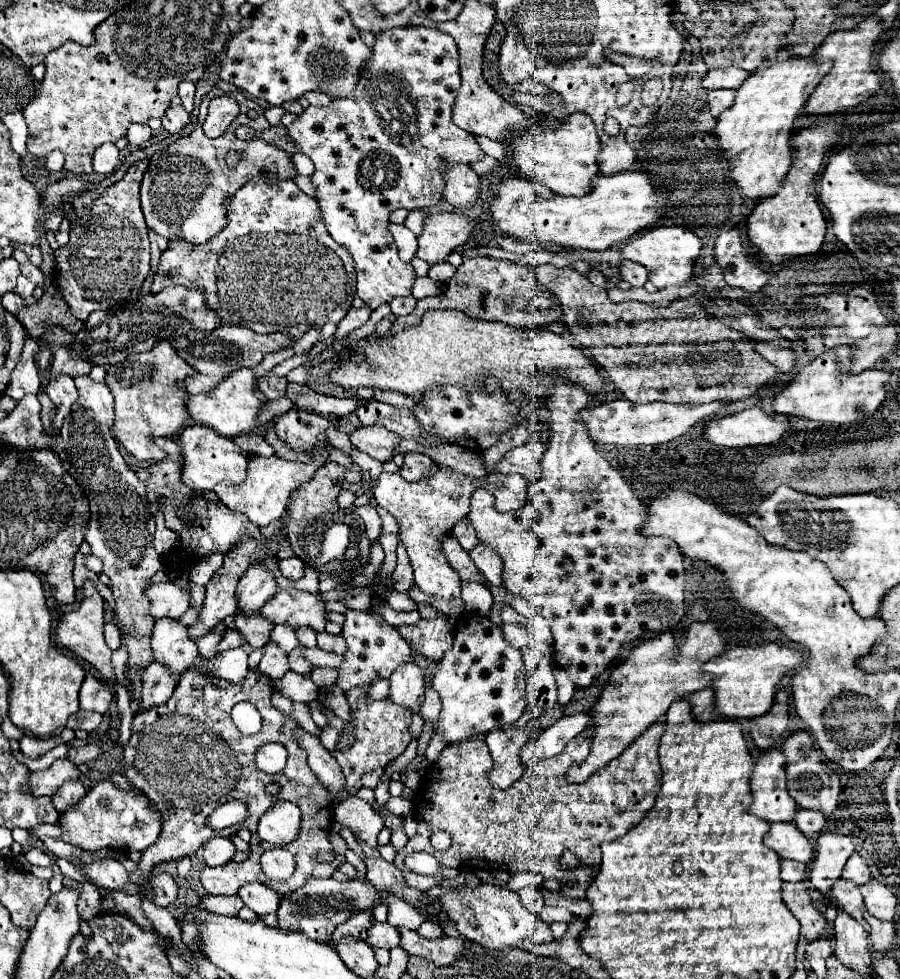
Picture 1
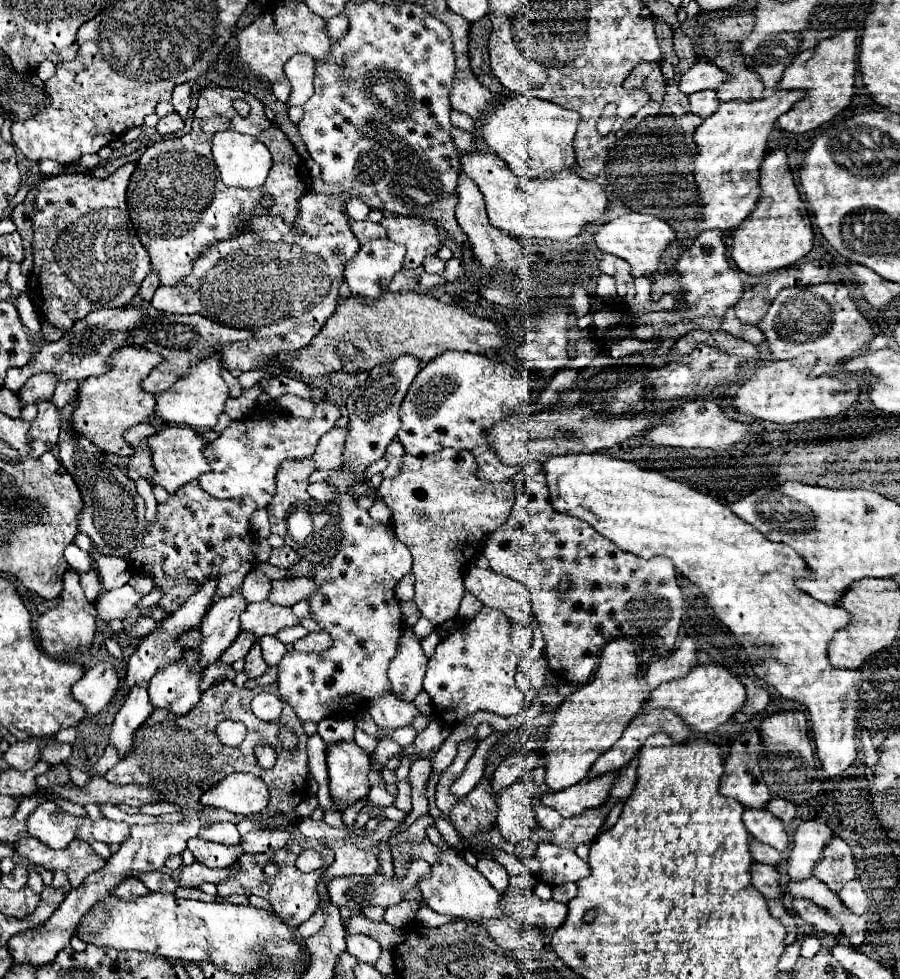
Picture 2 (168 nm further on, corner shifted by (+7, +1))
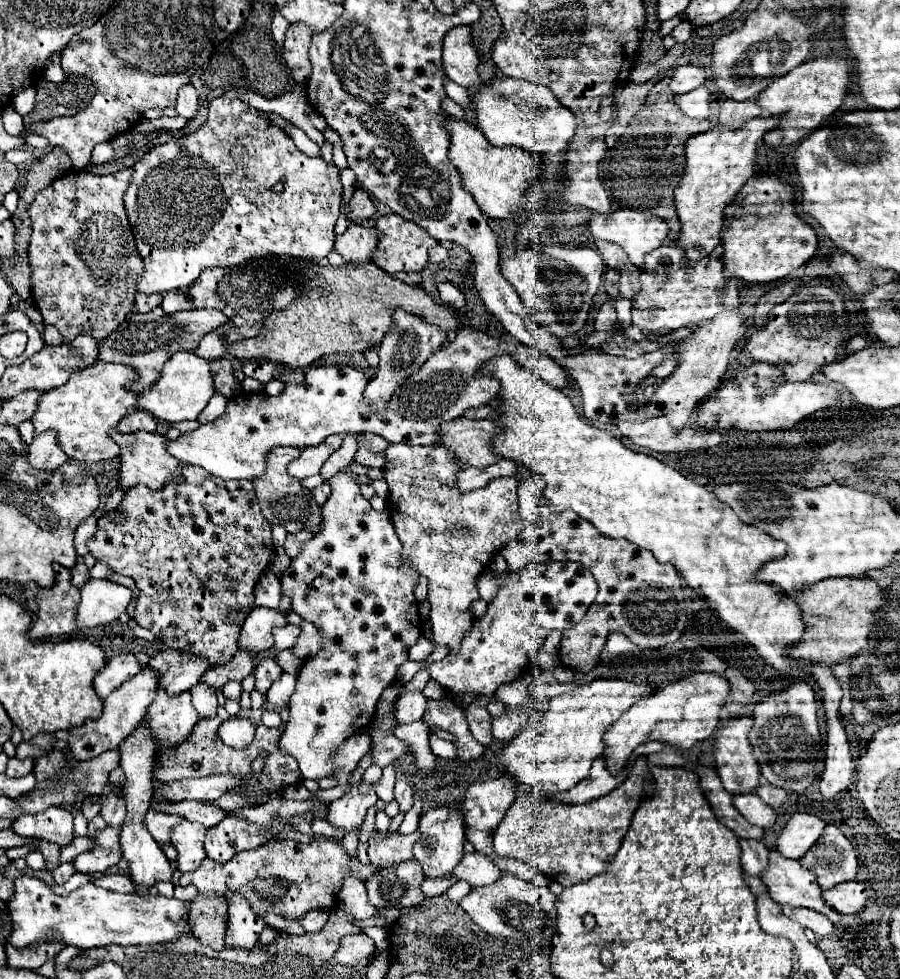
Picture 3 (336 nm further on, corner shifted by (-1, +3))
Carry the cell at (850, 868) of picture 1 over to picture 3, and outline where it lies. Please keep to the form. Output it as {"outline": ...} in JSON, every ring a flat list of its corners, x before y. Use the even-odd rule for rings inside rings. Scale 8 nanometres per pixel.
{"outline":[[832,824,824,828,824,834,818,838,816,846,800,862,818,874,818,884,824,890,830,890,840,882,854,880,858,872,854,846]]}

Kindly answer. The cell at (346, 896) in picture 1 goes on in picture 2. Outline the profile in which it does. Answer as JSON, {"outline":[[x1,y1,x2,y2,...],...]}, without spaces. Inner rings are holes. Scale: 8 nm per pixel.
{"outline":[[414,860,410,870,406,872,404,878,398,878,398,876,384,876,384,874,372,874,372,876,352,876,352,878,338,878,338,880,332,880,330,886,328,886,328,892,330,892,330,898,336,906,348,906,352,910,352,914,360,914,362,908,366,906,382,906,382,908,388,908,388,906,394,906,394,904,400,904,406,896,406,892,410,892,418,878,422,876,428,876,430,874,430,864,426,864,424,860]]}

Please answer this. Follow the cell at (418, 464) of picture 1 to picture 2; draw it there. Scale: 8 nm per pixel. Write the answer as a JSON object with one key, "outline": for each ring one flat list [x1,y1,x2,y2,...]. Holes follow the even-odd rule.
{"outline":[[392,440,392,442,388,444,388,448,386,448,386,454,384,454,384,460,388,462,388,466,380,472,382,478,390,478,390,476,396,476,396,474,398,474,402,454,404,454,404,448,398,444,398,440]]}

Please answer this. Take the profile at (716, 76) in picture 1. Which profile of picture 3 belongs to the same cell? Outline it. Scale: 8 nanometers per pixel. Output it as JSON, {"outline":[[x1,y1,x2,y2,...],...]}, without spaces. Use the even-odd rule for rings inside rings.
{"outline":[[688,64,688,66,678,66,672,74,672,82,670,82,670,88,674,94,686,94,698,86,704,86,708,80,708,72,706,68,702,66,694,66,694,64]]}

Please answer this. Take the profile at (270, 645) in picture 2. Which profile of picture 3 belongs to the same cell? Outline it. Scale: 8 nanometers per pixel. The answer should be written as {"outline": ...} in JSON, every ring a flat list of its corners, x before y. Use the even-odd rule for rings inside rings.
{"outline":[[282,672,282,676,270,686,266,700,270,704,276,704,276,706,288,706,290,694,294,692,294,684,296,684,296,676]]}

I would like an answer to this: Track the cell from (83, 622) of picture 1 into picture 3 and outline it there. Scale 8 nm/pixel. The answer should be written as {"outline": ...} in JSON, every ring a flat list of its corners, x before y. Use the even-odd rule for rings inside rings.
{"outline":[[54,564,54,570,56,570,56,584,52,588,38,588,36,594,38,594,38,618,30,630,30,638,32,640,42,640,42,638,48,638,48,636,64,636,64,634,72,634,76,630,80,630,78,622,76,622,76,610,78,610,78,602,80,602,80,590,76,586,72,586,72,572,68,568,56,568]]}

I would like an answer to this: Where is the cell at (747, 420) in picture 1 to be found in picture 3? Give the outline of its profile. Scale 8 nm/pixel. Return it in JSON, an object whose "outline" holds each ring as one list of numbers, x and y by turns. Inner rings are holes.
{"outline":[[666,416,648,418,646,422,620,422,618,428,622,436,628,436,636,446,648,448,652,452,686,452,704,448,706,444,710,444,710,440,704,438,704,432,716,434,714,442,720,442,720,432,694,430,694,428,684,428,682,432,674,432]]}

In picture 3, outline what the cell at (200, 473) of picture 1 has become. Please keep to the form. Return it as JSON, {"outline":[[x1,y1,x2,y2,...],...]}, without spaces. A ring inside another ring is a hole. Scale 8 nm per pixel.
{"outline":[[112,430,110,436,120,444,122,452,122,466,120,466,120,484,122,488,130,488,136,484,146,484,152,490,162,490,166,484,172,482,174,476,182,472,182,462,178,462,172,454,166,450,166,436,162,434,150,434,150,432,134,432,134,434,120,434,118,430]]}

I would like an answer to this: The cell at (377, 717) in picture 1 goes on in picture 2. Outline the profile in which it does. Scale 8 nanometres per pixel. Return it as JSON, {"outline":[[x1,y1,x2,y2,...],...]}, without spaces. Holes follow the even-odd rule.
{"outline":[[340,742,328,748,330,798,338,812,344,812,368,796,368,772,370,758,356,742]]}

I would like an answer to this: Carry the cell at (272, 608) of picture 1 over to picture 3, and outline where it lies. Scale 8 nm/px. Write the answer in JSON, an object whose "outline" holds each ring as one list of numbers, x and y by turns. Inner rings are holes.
{"outline":[[266,606,254,608,242,624,240,638,238,638,238,648,252,650,254,654,270,650,274,646,272,630,276,626,286,626,286,624,288,622,286,622,286,616,282,612,266,608]]}

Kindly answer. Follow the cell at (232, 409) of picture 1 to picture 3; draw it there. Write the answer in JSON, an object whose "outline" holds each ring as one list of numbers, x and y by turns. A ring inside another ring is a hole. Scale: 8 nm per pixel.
{"outline":[[176,352,162,368,162,374,154,386,142,392,140,408,150,412,158,420,166,420,170,424,182,420,196,420,200,412,206,408,208,400,216,394,214,390,214,374,210,370,210,362,196,356,194,352]]}

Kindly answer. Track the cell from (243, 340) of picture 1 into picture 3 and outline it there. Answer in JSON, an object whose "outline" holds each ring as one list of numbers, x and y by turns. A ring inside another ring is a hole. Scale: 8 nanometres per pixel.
{"outline":[[156,306,154,310,150,310,146,314,132,312,126,316,122,326,118,326,118,330,114,330,114,334,110,334,108,338,104,338,100,342,102,344,100,346,100,360,128,364,128,366,136,368,140,378,136,382,132,382,128,388,132,392,142,392,142,390,150,388,160,378,162,366,170,360,170,356,174,352,196,350,198,342,202,340,204,334,208,334,210,330,226,324,226,322,228,322,228,318,220,310,206,310,206,308,166,314,160,306]]}

